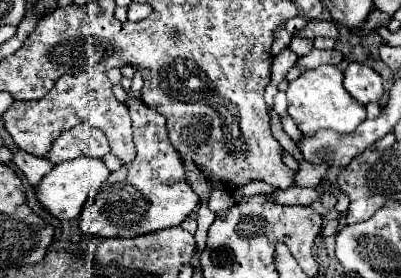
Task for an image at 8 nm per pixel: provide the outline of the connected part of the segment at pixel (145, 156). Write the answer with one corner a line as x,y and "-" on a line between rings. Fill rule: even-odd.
129,98
125,106
133,120
137,158
111,172
101,184
101,190
89,198
81,212
81,230
101,238
135,238
161,228
179,226
199,204
199,196
187,184
181,156
169,142
165,118
139,98

